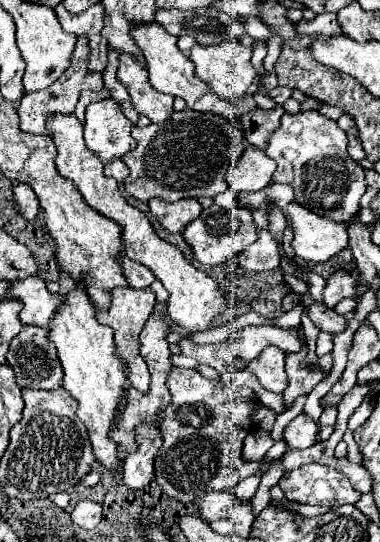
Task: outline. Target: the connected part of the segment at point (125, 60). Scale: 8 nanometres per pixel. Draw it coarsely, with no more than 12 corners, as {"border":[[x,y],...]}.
{"border":[[120,55],[116,77],[152,123],[174,113],[174,97],[154,91],[146,65]]}

